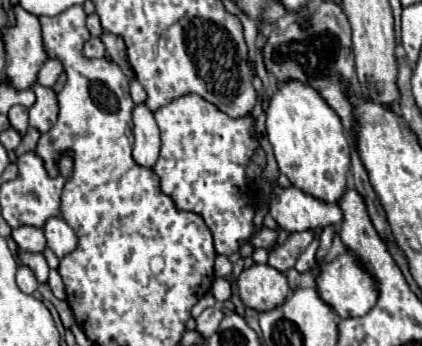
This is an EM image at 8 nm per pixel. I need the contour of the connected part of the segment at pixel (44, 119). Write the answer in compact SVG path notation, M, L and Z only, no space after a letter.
M41 84L33 86L33 92L37 96L35 104L29 108L29 126L37 128L39 132L47 132L49 126L57 120L59 114L59 102L53 88L45 88Z

